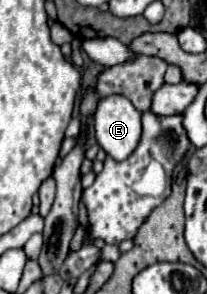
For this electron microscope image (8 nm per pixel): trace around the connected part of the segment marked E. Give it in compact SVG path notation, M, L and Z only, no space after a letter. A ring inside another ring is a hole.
M108 95L98 101L92 115L96 141L116 161L126 159L140 141L140 111L124 95Z

